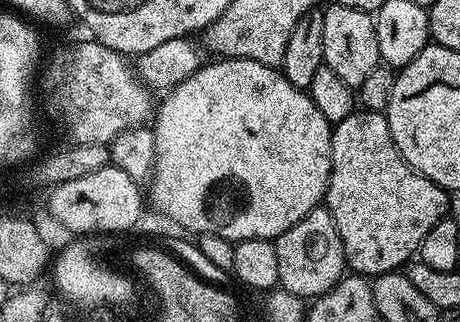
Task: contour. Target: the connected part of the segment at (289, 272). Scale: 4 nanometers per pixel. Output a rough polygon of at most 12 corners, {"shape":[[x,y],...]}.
{"shape":[[313,209],[274,241],[278,285],[323,297],[348,269],[336,223]]}

